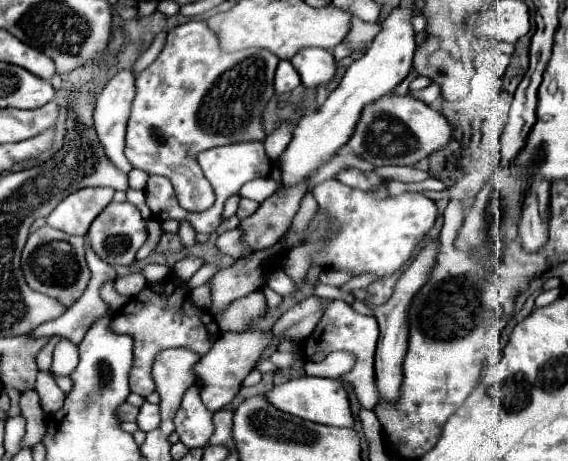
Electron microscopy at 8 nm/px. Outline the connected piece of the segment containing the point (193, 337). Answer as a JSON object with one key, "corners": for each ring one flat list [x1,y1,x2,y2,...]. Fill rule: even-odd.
{"corners":[[167,277,161,283,147,285,139,295,131,297,131,301,115,313,111,329,115,333,129,333,135,339,133,369,129,377,129,385,133,393,141,397,147,397,153,393,155,385,151,379,151,367,159,351,171,349,171,347,187,347,199,355,205,355,211,349,211,345,217,341,221,331,215,319,207,311,195,307,187,295,189,295,187,283,175,277],[209,327,211,327,211,337,209,337]]}

